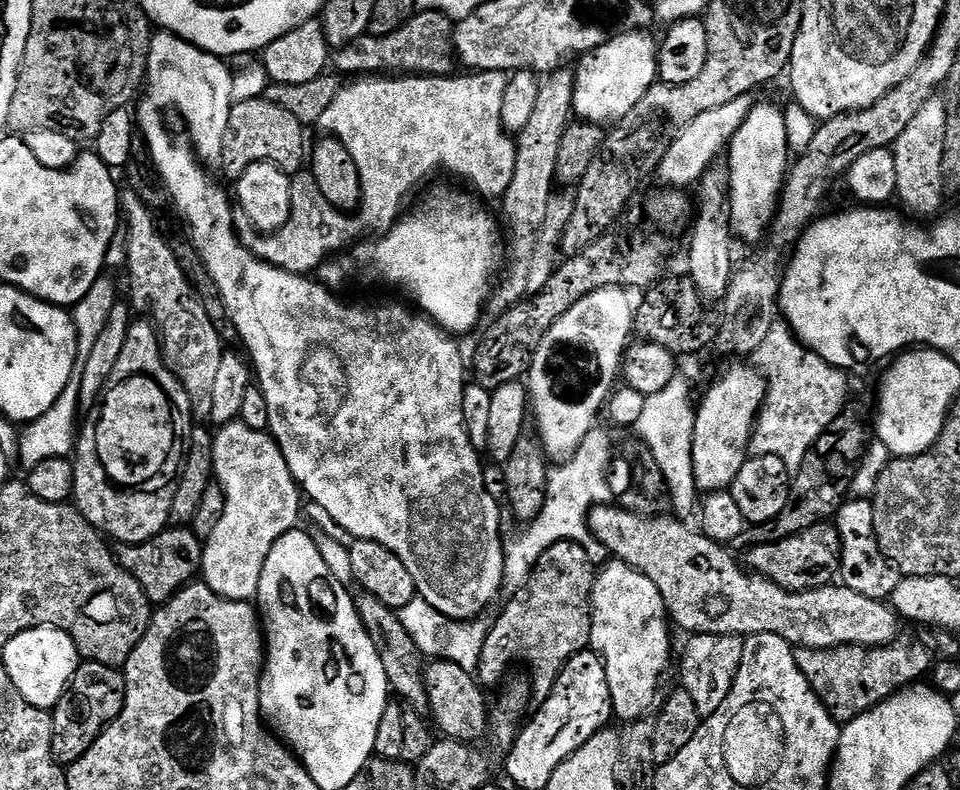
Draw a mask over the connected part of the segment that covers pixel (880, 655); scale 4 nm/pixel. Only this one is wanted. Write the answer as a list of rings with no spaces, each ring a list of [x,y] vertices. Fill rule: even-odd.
[[[903,638],[879,646],[847,644],[841,648],[797,647],[795,654],[798,670],[841,726],[866,714],[883,700],[889,700],[894,693],[907,688],[909,684],[923,681],[934,667],[934,655],[926,645]]]

